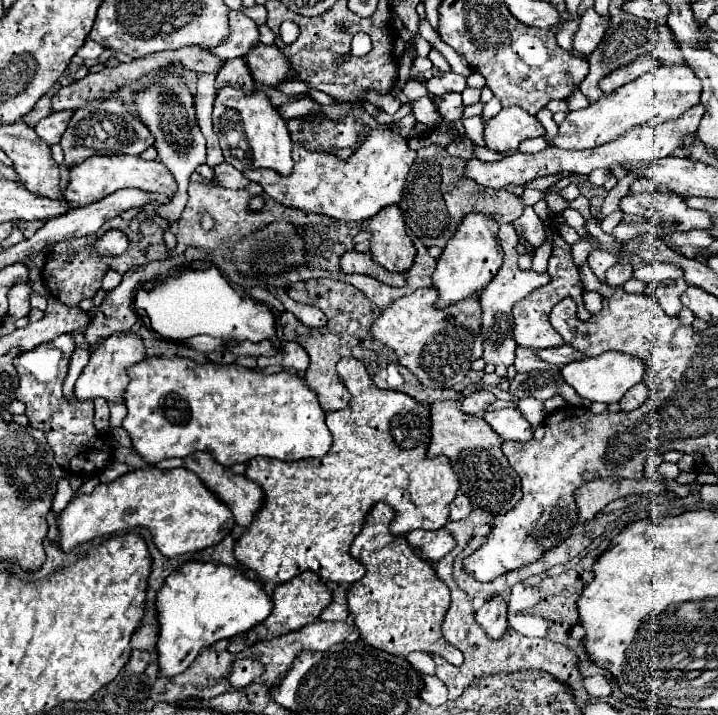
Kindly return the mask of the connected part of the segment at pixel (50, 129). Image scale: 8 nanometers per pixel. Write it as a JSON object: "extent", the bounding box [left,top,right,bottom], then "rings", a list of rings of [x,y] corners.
{"extent":[34,111,72,145],"rings":[[[72,111],[52,113],[52,115],[48,115],[46,119],[42,119],[42,121],[34,127],[34,131],[36,131],[38,137],[44,139],[48,145],[54,145],[54,143],[60,141],[60,137],[62,137],[62,133],[64,133],[68,121],[70,121],[70,117],[72,117]]]}

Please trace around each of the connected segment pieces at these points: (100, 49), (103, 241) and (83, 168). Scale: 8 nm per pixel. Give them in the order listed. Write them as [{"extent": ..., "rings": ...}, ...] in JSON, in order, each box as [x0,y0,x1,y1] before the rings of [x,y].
[{"extent":[78,39,106,61],"rings":[[[86,39],[86,43],[80,47],[78,55],[84,59],[84,61],[90,61],[90,59],[100,59],[100,55],[106,51],[104,45],[100,43],[94,43],[92,39]]]},{"extent":[92,229,128,255],"rings":[[[108,229],[96,239],[92,251],[96,255],[122,255],[128,247],[128,237],[120,229]]]},{"extent":[64,155,178,207],"rings":[[[94,155],[92,159],[86,159],[84,163],[76,165],[70,169],[70,185],[64,191],[66,201],[74,203],[76,207],[84,207],[86,203],[94,203],[98,199],[104,199],[106,195],[126,189],[126,187],[136,187],[146,193],[162,193],[164,197],[172,199],[174,193],[178,191],[178,185],[170,171],[162,167],[160,161],[144,161],[140,157],[132,155]]]}]

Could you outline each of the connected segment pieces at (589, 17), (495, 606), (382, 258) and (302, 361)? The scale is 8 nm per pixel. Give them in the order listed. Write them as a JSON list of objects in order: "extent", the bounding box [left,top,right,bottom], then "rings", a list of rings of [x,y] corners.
[{"extent":[572,9,608,55],"rings":[[[588,9],[580,17],[580,27],[574,33],[572,47],[580,55],[590,55],[596,49],[596,45],[600,43],[600,39],[604,37],[606,29],[608,29],[608,19],[606,17],[600,17],[594,9]]]},{"extent":[474,597,508,639],"rings":[[[494,597],[476,611],[474,619],[490,639],[500,639],[508,629],[506,627],[506,611],[508,611],[508,605],[504,603],[504,599]]]},{"extent":[362,207,416,273],"rings":[[[384,207],[376,217],[362,223],[362,229],[372,231],[370,255],[388,271],[406,273],[414,265],[416,249],[406,233],[400,207]]]},{"extent":[260,343,308,373],"rings":[[[286,343],[274,357],[260,357],[260,367],[268,365],[280,365],[280,367],[292,367],[298,373],[304,373],[308,367],[308,355],[298,343]]]}]

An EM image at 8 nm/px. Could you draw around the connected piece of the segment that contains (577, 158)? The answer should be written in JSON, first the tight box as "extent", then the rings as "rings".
{"extent":[466,105,702,189],"rings":[[[702,105],[690,107],[690,111],[684,111],[680,117],[664,121],[656,127],[650,125],[638,125],[630,131],[626,131],[624,135],[620,135],[618,139],[592,147],[592,149],[584,149],[584,151],[566,151],[566,149],[556,149],[556,147],[546,147],[540,153],[510,153],[500,161],[494,163],[486,163],[480,159],[468,159],[466,163],[466,177],[476,181],[478,185],[486,185],[486,187],[494,187],[494,189],[506,189],[508,183],[514,185],[524,185],[530,179],[536,177],[544,177],[544,175],[556,175],[558,171],[568,171],[568,173],[584,173],[588,175],[590,171],[598,169],[598,167],[606,167],[612,169],[624,161],[656,161],[662,157],[672,155],[672,151],[682,143],[682,135],[696,131],[698,123],[702,117]]]}

